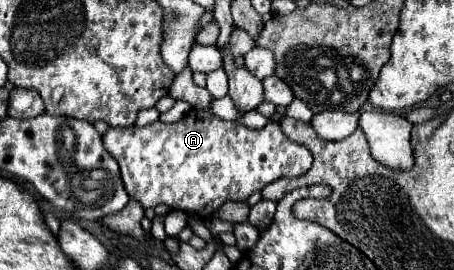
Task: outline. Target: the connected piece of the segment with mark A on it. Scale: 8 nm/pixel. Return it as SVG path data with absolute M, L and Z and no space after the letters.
M191 109L191 113L187 113L179 123L171 123L171 125L161 123L161 121L155 121L155 123L145 125L145 127L135 127L135 125L131 125L131 127L109 127L109 129L105 131L105 135L103 135L103 145L105 145L105 149L115 157L115 161L119 163L121 175L123 175L123 183L125 183L125 189L127 189L127 193L129 193L131 199L137 199L145 209L147 209L147 207L155 207L155 205L159 205L159 203L165 203L167 207L171 207L173 210L201 215L201 217L211 217L213 211L217 211L225 201L247 201L249 195L253 195L255 191L261 191L267 183L271 183L271 181L275 181L275 179L281 179L281 177L299 177L299 175L303 175L305 171L309 171L309 169L311 169L311 163L313 163L311 153L309 153L303 145L297 145L297 143L289 141L289 139L283 135L279 123L267 123L263 129L247 129L247 127L243 127L243 125L239 125L239 123L223 121L223 119L211 115L209 111L203 111L203 109Z

